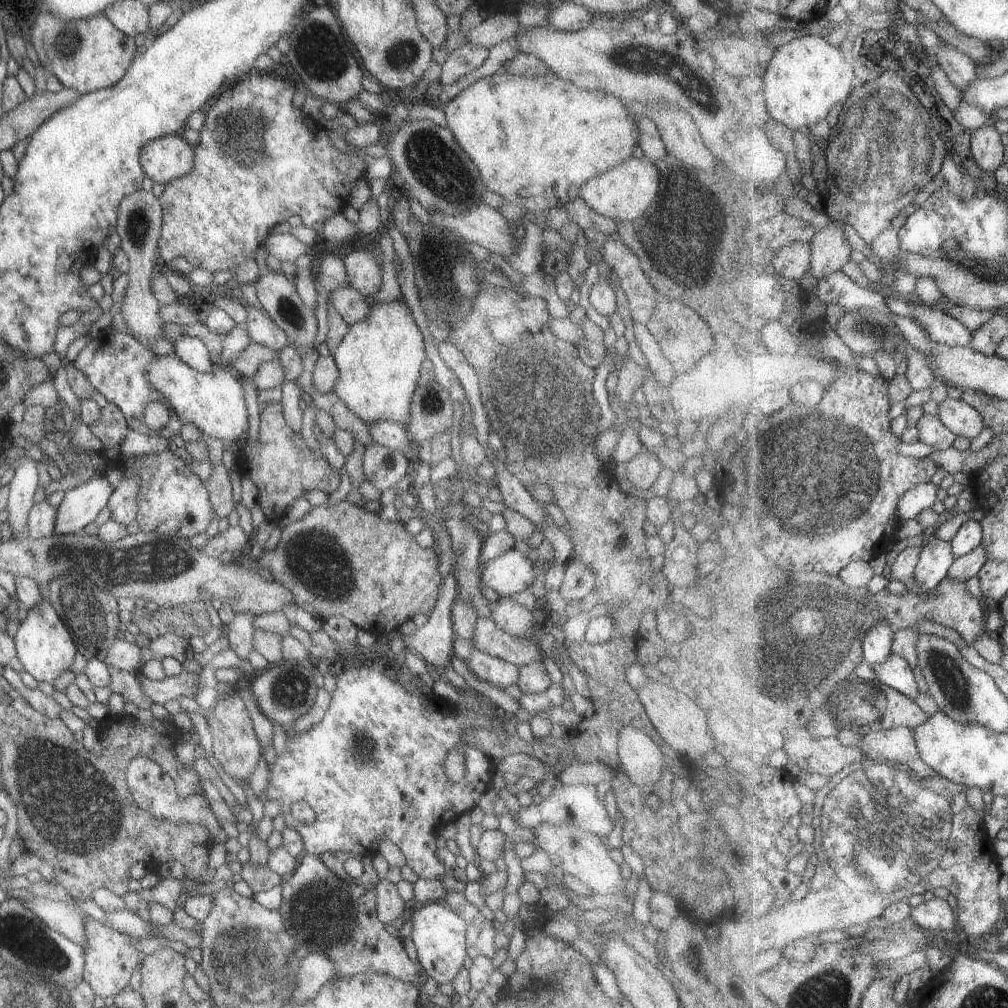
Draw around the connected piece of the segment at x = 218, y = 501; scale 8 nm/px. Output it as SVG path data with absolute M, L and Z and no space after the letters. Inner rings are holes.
M219 463L210 468L208 477L202 482L205 490L207 490L214 516L218 519L226 517L235 508L235 503L231 499L228 472L222 463Z

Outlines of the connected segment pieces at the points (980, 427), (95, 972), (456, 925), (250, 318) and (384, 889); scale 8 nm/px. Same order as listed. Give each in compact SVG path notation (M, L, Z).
M945 399L939 404L938 416L949 430L967 439L975 438L985 430L982 414L964 400Z
M86 916L84 918L84 933L86 944L84 950L84 965L82 968L82 980L90 986L94 996L104 1000L114 997L125 987L129 986L129 977L135 966L142 960L142 955L132 944L133 939L126 934L117 932L105 924Z
M441 902L417 905L411 912L413 927L410 938L416 950L416 961L427 978L433 978L437 984L451 981L463 968L463 958L466 955L465 921L451 909L445 908Z
M253 306L247 307L246 311L245 322L241 325L253 343L266 346L276 353L288 345L286 334L269 318L267 313Z
M387 879L378 880L373 891L376 896L376 917L382 924L389 924L408 912L404 900L397 894L396 886Z

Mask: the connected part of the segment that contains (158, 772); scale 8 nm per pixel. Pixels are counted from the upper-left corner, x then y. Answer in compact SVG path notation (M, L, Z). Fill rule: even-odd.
M133 757L126 766L124 777L126 780L126 787L131 793L135 804L144 811L147 811L152 817L156 819L165 819L176 822L197 823L207 828L211 840L214 843L224 844L227 840L223 829L217 818L211 813L209 803L205 798L204 793L186 796L180 799L174 791L174 780L165 774L161 767L147 757Z

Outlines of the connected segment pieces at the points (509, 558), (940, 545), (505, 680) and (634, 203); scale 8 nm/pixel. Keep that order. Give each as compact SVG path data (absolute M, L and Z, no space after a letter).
M514 548L492 558L489 562L479 564L481 586L487 586L494 590L499 597L509 597L514 593L521 593L531 589L531 582L535 578L538 570L524 557L520 551Z
M929 536L920 554L916 568L916 581L925 591L933 590L945 577L956 561L951 541Z
M475 648L465 662L475 677L500 689L504 689L510 684L516 684L518 679L518 667Z
M632 156L616 164L603 174L591 177L578 190L578 197L587 204L593 212L601 216L619 221L629 221L639 218L647 210L659 186L659 172L655 165L647 159L637 159Z

